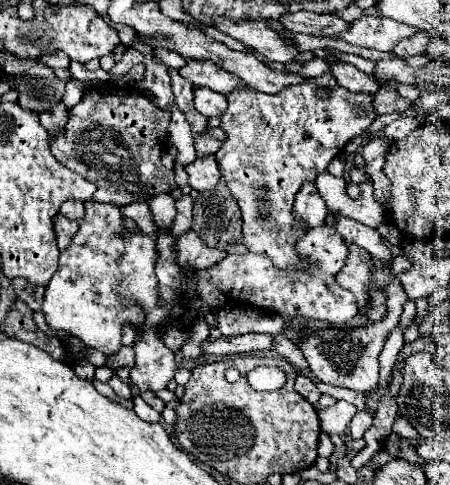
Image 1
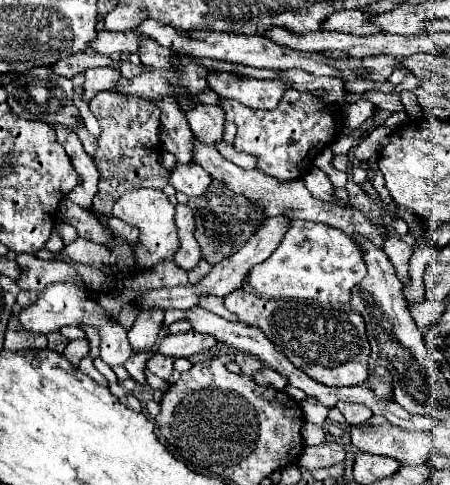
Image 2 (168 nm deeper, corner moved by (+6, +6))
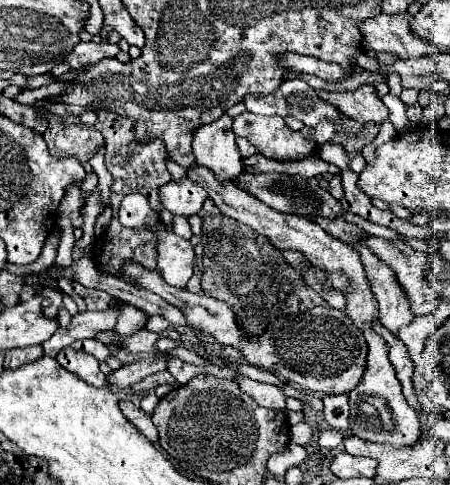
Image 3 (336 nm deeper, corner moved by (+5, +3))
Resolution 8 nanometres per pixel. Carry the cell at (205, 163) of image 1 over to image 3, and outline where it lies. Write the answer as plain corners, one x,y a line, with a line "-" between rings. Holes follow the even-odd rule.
183,177
179,181
169,181
159,189
161,203
173,213
173,215
193,215
199,213
207,193
201,185
191,181
189,177

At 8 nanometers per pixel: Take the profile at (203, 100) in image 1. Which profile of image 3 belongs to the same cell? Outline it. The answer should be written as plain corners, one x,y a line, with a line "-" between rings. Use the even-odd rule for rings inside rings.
223,115
193,133
195,161
209,167
219,181
231,181
243,171
243,157
235,143
231,123
233,119

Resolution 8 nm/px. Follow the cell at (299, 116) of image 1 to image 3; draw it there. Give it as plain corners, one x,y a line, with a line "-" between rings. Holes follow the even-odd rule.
241,113
233,119
233,133
239,137
245,137
251,145
257,147
257,151
269,159
277,159
277,161
301,161
305,157
311,157
313,151
317,149
317,143
311,141
311,133
313,129
303,127
301,131
291,131
283,117
273,115
273,117
261,117
255,113

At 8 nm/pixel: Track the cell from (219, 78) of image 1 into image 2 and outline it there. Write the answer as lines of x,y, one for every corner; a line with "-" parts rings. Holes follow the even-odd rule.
222,72
210,74
210,88
220,98
232,98
256,110
272,110
278,106
278,98
282,98
286,84
282,80
234,78

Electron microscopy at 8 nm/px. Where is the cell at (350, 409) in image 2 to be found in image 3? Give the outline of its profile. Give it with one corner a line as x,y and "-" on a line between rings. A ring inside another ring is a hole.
329,395
323,399
325,409
325,421
339,431
347,431
349,429
349,403
347,403
347,395

